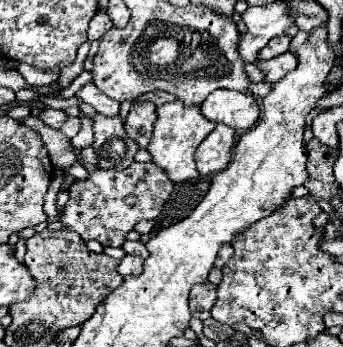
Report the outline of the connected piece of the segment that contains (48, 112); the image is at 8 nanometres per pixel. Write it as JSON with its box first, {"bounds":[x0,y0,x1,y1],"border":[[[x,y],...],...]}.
{"bounds":[40,107,68,129],"border":[[[46,107],[46,109],[42,111],[40,119],[42,119],[46,125],[58,129],[58,127],[62,127],[62,123],[68,119],[68,115],[66,115],[64,111],[60,111],[60,109],[50,109],[50,107]]]}

